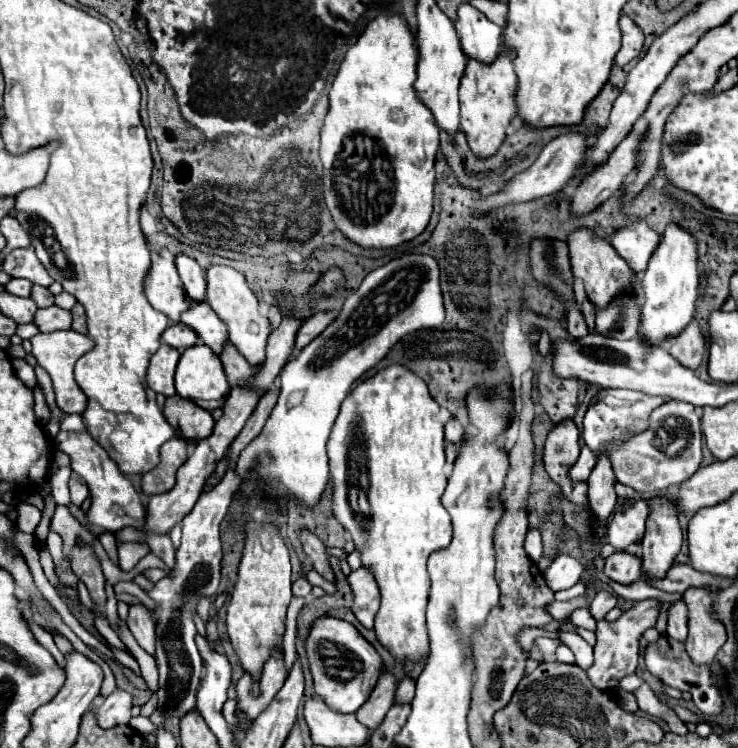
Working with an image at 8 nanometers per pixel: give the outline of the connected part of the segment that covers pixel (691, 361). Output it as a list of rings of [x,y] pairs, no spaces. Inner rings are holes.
[[[692,320],[674,340],[674,344],[670,346],[670,354],[684,366],[688,368],[698,368],[702,358],[706,352],[706,338],[700,330],[700,324],[696,320]]]

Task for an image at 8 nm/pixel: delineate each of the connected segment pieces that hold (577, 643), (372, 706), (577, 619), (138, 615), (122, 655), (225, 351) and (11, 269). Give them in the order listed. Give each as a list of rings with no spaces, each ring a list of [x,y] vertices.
[[[558,632],[558,640],[562,640],[570,650],[574,650],[576,656],[576,664],[584,670],[590,668],[590,664],[594,662],[594,654],[592,654],[592,646],[578,634],[574,632]]]
[[[382,672],[374,692],[370,694],[368,702],[356,712],[356,718],[370,728],[370,732],[374,732],[374,728],[382,722],[382,718],[386,716],[388,708],[394,704],[394,696],[396,696],[396,688],[398,688],[398,678],[392,672]]]
[[[578,608],[570,614],[570,620],[580,626],[580,628],[586,628],[586,630],[594,630],[596,628],[596,620],[592,618],[592,614],[588,612],[588,608]]]
[[[130,604],[130,618],[126,624],[136,642],[148,654],[154,654],[154,622],[150,618],[150,608],[144,604]]]
[[[108,644],[108,648],[120,664],[130,668],[136,675],[140,675],[140,667],[133,657],[126,652],[111,646],[110,644]]]
[[[230,340],[226,342],[226,348],[222,348],[222,366],[224,366],[224,372],[228,376],[228,382],[230,386],[236,386],[236,384],[246,384],[250,378],[252,378],[252,366],[246,362],[246,358],[242,354],[236,352],[234,344],[230,344]]]
[[[32,246],[12,250],[4,258],[2,270],[8,272],[12,278],[26,278],[26,280],[40,284],[40,286],[50,286],[54,282],[52,276],[46,272],[46,268],[42,268],[42,262],[38,260]]]

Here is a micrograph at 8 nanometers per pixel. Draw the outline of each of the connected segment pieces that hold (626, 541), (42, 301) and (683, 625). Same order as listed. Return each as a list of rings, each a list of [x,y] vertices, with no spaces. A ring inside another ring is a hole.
[[[636,500],[626,510],[614,512],[608,524],[608,542],[616,550],[624,550],[626,546],[642,540],[646,518],[648,518],[646,500]]]
[[[34,286],[30,296],[36,300],[38,308],[50,308],[50,306],[54,304],[54,294],[52,294],[48,288],[38,288],[38,286]]]
[[[674,600],[668,608],[668,628],[666,632],[670,632],[670,636],[674,640],[686,640],[688,634],[688,610],[684,600]]]

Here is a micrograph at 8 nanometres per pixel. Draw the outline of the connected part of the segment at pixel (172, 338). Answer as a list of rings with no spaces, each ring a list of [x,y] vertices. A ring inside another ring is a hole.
[[[182,322],[168,326],[166,332],[162,334],[162,340],[166,344],[170,344],[172,348],[180,350],[180,352],[186,350],[186,348],[190,348],[190,346],[200,344],[198,342],[198,336],[194,336],[194,330],[192,328],[186,328],[186,324],[182,324]]]

